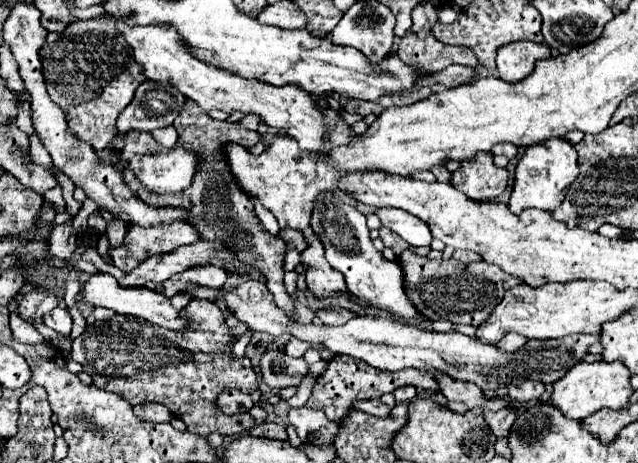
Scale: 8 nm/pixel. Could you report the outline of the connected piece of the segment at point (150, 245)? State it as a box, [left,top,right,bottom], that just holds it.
[112,221,198,271]

